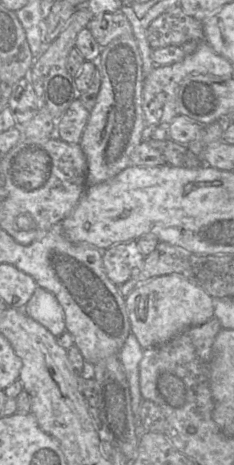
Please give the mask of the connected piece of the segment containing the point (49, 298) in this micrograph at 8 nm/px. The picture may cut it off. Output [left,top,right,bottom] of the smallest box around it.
[22,287,66,336]

